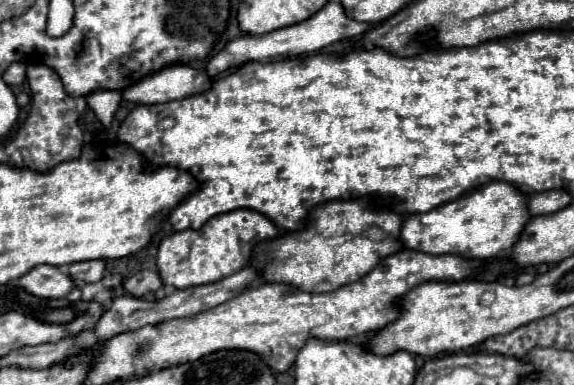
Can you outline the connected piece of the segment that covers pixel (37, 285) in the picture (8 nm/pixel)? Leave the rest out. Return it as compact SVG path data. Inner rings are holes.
M36 265L24 277L20 277L20 287L28 289L28 293L36 297L60 299L72 291L74 281L60 267Z

